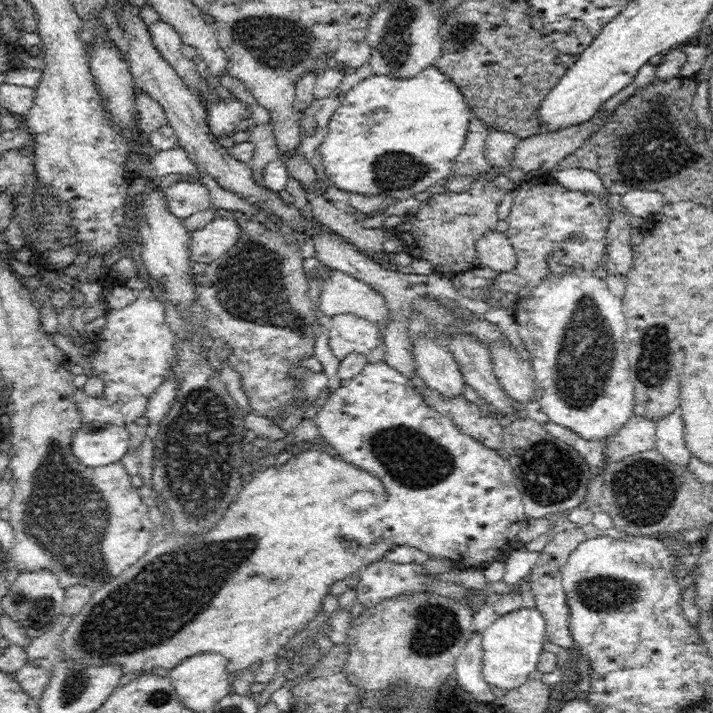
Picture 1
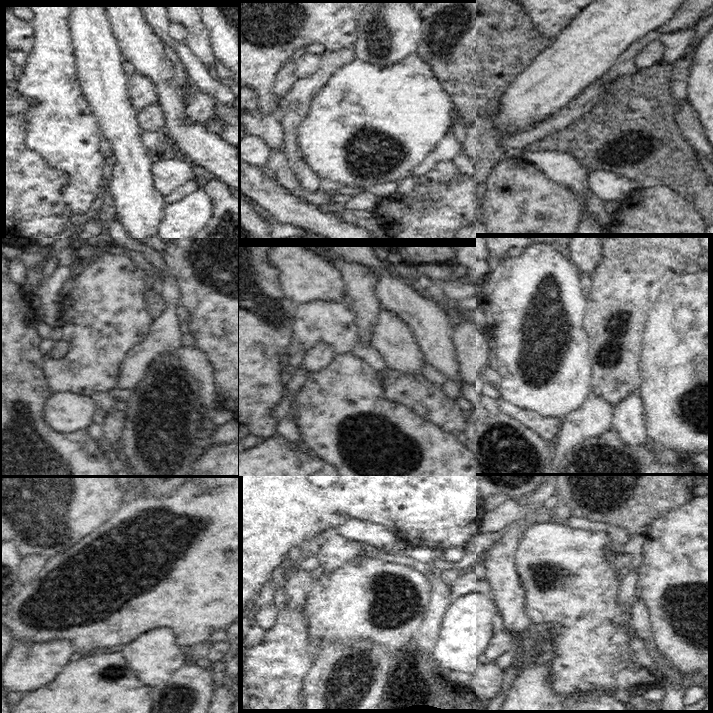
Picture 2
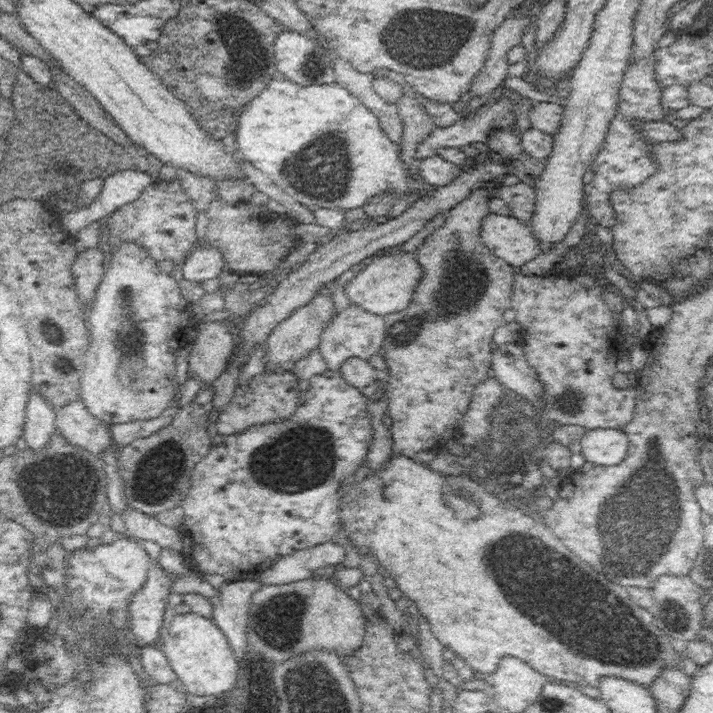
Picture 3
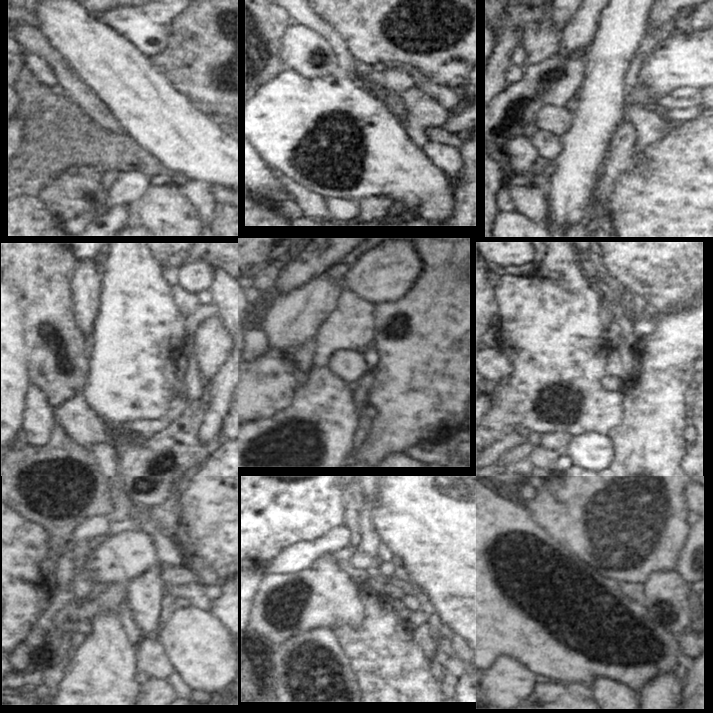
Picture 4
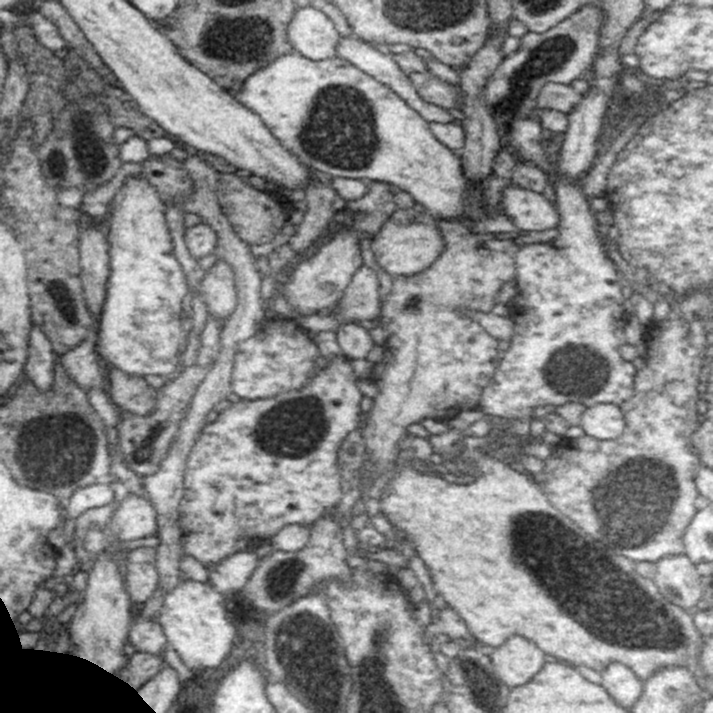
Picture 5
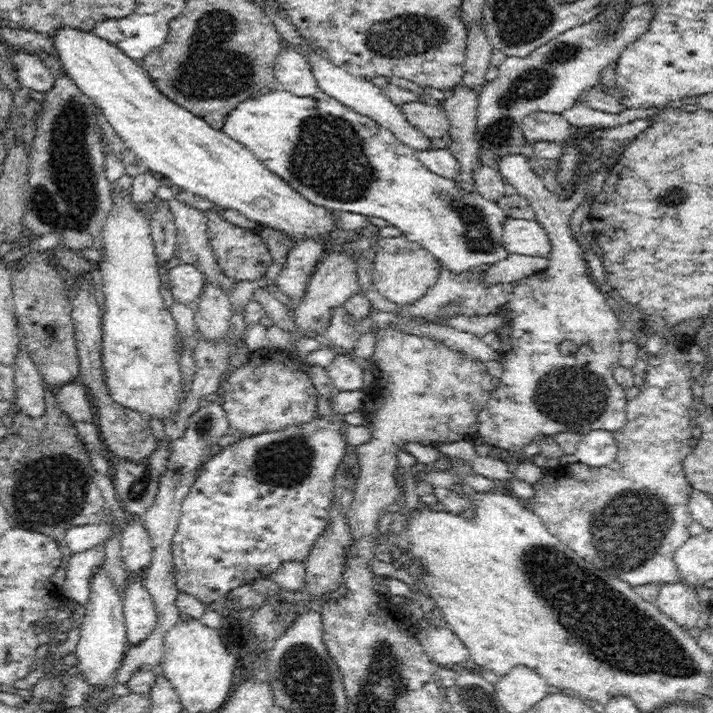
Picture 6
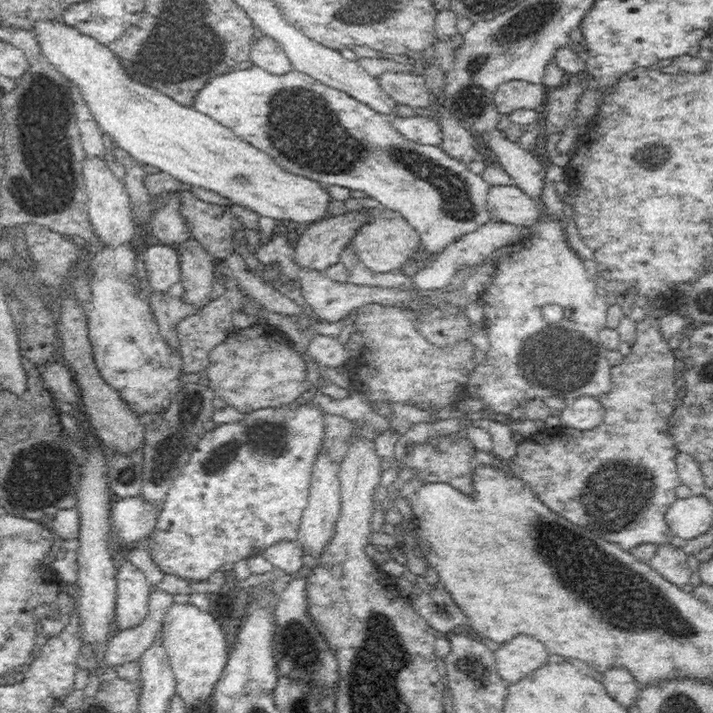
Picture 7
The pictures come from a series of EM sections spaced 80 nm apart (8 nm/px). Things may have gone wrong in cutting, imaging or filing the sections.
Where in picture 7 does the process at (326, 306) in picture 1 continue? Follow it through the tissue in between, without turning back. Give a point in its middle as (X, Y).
(385, 244)

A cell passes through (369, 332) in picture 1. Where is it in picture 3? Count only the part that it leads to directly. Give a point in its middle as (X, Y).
(354, 333)

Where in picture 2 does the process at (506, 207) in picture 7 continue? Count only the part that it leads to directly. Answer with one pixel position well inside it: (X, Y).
(180, 220)

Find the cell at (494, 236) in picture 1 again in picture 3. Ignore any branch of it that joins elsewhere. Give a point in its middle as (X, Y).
(207, 263)

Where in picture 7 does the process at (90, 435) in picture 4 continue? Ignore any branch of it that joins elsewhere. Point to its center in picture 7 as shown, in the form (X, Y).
(59, 378)

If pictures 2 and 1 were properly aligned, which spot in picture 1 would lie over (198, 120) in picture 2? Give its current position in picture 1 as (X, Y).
(217, 142)

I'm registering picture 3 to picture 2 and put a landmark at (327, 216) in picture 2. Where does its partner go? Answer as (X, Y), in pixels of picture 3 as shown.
(359, 236)

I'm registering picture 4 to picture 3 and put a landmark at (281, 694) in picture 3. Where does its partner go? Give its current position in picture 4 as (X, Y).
(284, 682)

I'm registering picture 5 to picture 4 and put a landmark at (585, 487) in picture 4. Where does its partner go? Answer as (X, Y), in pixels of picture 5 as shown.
(597, 466)

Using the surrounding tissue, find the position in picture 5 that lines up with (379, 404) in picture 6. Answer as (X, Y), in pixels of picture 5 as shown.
(385, 372)

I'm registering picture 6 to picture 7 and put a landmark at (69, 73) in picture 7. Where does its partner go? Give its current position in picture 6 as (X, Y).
(95, 90)

